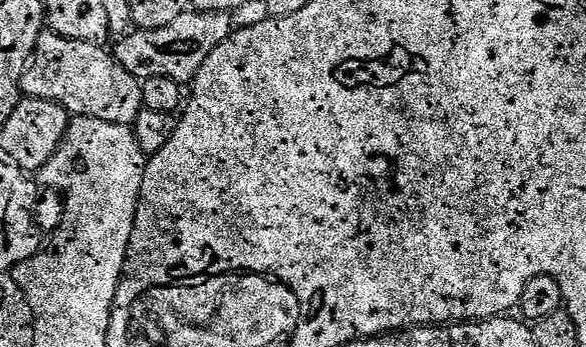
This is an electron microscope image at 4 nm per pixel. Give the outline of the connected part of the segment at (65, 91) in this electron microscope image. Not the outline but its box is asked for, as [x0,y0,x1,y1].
[21,28,145,126]

